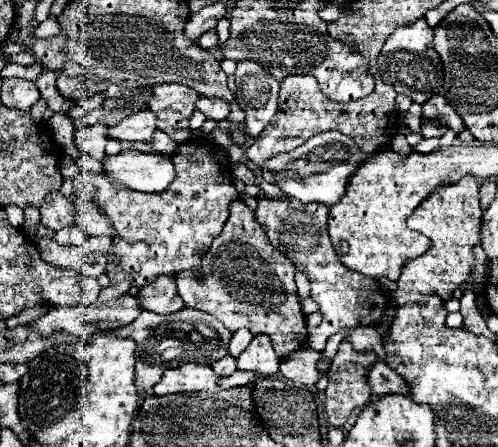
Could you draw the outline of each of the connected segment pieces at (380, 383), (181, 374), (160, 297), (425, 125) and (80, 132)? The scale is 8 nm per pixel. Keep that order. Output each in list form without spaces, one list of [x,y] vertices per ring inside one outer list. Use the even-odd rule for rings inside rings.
[[[376,360],[372,364],[372,368],[368,370],[366,374],[366,382],[372,390],[374,396],[384,396],[384,394],[408,394],[408,388],[406,388],[406,382],[404,378],[394,372],[386,362],[382,360]]]
[[[186,362],[180,364],[174,370],[166,370],[160,378],[158,384],[154,384],[154,394],[156,396],[164,396],[164,394],[172,394],[172,392],[220,392],[232,386],[246,386],[250,382],[254,382],[258,376],[254,376],[254,372],[242,372],[236,370],[234,374],[220,378],[214,374],[214,370],[210,366],[204,364],[194,364],[194,362]]]
[[[158,276],[158,280],[138,290],[138,298],[144,310],[156,314],[172,314],[184,308],[184,300],[176,292],[174,276]]]
[[[436,120],[422,122],[422,136],[424,136],[424,138],[440,138],[446,130],[448,130],[448,128],[446,128],[444,122],[436,122]]]
[[[92,124],[92,126],[81,126],[74,131],[74,143],[80,152],[90,154],[94,160],[104,160],[106,158],[106,136],[108,126],[104,124]]]

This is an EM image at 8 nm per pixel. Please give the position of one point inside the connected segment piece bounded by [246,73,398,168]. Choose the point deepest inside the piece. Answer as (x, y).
(302, 112)

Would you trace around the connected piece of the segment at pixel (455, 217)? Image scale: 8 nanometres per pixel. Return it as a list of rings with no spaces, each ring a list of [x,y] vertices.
[[[464,176],[458,182],[440,186],[434,194],[430,194],[410,216],[408,226],[432,240],[432,246],[402,268],[402,276],[398,278],[398,290],[392,294],[396,304],[406,302],[424,302],[426,296],[436,294],[444,302],[450,300],[452,292],[468,280],[468,274],[474,264],[472,246],[480,244],[480,218],[482,208],[478,202],[478,182],[474,176]]]

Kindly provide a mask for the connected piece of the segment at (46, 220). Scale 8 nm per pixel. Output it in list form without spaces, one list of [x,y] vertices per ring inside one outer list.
[[[60,190],[52,192],[50,196],[46,196],[46,200],[42,200],[40,216],[42,224],[56,232],[58,228],[74,224],[74,204]]]

